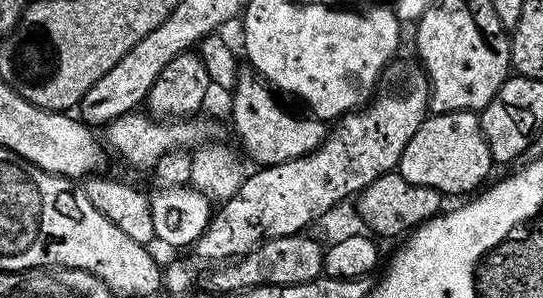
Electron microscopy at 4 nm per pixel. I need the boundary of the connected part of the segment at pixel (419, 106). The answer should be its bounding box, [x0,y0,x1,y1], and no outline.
[193,57,431,265]

